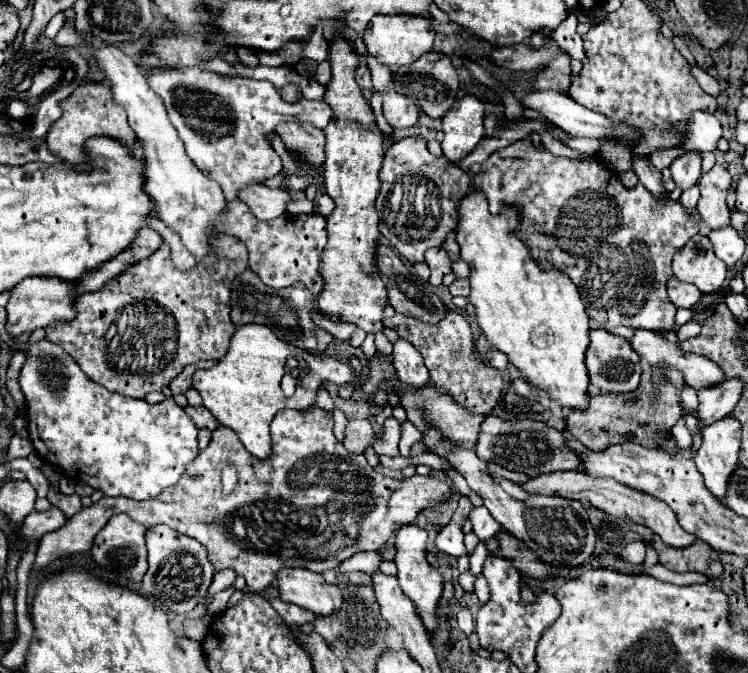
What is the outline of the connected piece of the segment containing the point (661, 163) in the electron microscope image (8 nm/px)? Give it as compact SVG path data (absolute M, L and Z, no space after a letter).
M678 147L666 149L666 151L656 151L656 153L650 155L650 163L652 163L654 167L658 167L658 171L662 171L662 169L670 167L670 163L672 163L674 159L678 159L680 155L684 155L684 153L686 153L686 151L684 151L684 149L678 149Z

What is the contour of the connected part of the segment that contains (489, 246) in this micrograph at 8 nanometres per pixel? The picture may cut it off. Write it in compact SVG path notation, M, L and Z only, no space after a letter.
M472 191L470 195L466 195L460 203L458 203L458 213L460 213L460 221L458 221L458 227L456 227L456 239L458 239L458 245L460 245L460 249L462 249L462 259L470 265L470 269L472 269L472 275L470 275L470 287L472 287L472 293L470 293L470 297L468 297L468 301L472 301L474 303L474 307L476 307L476 319L478 319L478 325L480 325L480 329L484 331L484 335L486 335L486 339L490 341L490 345L494 345L498 351L502 351L506 357L508 357L508 361L520 371L520 375L522 375L522 379L524 381L528 381L536 391L544 391L552 401L556 401L562 409L570 409L570 411L584 411L586 407L588 407L588 369L586 369L586 363L584 363L584 355L586 355L586 349L588 349L588 343L590 343L590 339L588 339L588 333L590 333L590 319L588 319L588 315L586 315L586 307L584 307L584 303L582 303L582 299L580 299L580 293L578 293L578 289L574 287L574 283L570 283L570 279L566 279L566 275L562 275L560 271L542 271L536 263L534 263L534 259L530 259L530 253L526 251L526 245L520 241L520 239L516 239L516 235L514 235L514 227L518 227L518 221L520 219L516 219L516 211L514 211L514 207L504 207L502 211L500 211L500 215L490 215L490 211L488 211L488 207L486 207L486 197L482 195L482 191Z

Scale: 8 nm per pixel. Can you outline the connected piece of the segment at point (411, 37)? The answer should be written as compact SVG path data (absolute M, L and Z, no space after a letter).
M376 15L364 31L364 43L368 55L376 57L382 65L410 65L432 49L434 35L432 21L422 15Z

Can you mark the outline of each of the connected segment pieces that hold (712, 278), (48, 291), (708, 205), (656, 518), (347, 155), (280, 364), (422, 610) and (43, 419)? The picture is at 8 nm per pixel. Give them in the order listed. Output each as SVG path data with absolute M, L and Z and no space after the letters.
M694 235L694 239L674 255L672 271L678 279L696 285L702 293L716 293L726 281L728 267L714 255L708 237Z
M40 275L40 277L28 277L18 287L14 287L10 293L10 301L6 305L8 319L6 319L6 331L8 335L20 335L26 331L34 331L38 327L46 327L54 321L68 321L74 319L74 303L76 303L76 293L74 293L74 283L62 281L54 275Z
M714 165L708 173L700 175L698 213L708 229L718 229L730 223L730 207L726 205L726 195L730 185L732 177L722 165Z
M564 471L564 473L554 473L554 475L532 477L522 485L522 489L532 493L532 495L556 495L556 497L564 497L564 499L588 501L592 507L596 507L596 509L600 509L612 517L630 519L632 523L638 523L638 525L652 529L666 545L676 547L676 549L684 549L696 541L694 535L686 533L680 527L678 517L674 515L674 511L666 503L662 503L660 499L654 499L652 495L646 495L644 491L636 491L632 487L626 487L626 485L622 485L610 477L592 477L592 475L582 473L582 471Z
M340 33L328 47L328 59L332 65L332 79L326 85L324 99L332 107L336 121L324 129L324 187L336 207L328 215L328 243L322 251L320 267L324 291L318 297L318 305L322 315L332 321L354 323L366 333L378 333L382 329L382 311L388 305L388 291L384 281L380 281L376 265L376 247L380 243L376 197L380 193L378 173L384 161L384 139L378 135L378 127L370 127L370 123L374 123L374 113L354 79L360 59Z
M246 325L238 327L232 335L228 353L206 371L196 371L192 385L202 395L204 407L220 421L222 425L234 429L244 443L244 447L256 457L256 459L268 459L272 455L272 443L270 443L270 421L274 415L282 409L298 409L296 397L286 397L280 387L280 379L284 375L284 367L288 357L302 357L308 363L310 373L314 375L314 383L308 383L306 387L306 409L314 403L314 391L322 387L324 381L334 381L338 385L344 385L352 379L352 369L344 363L340 363L334 357L314 357L308 351L302 351L298 347L292 347L284 341L280 341L272 329L266 325Z
M406 525L400 527L396 531L396 565L398 565L398 581L400 587L404 591L404 595L414 603L414 609L424 625L424 629L428 631L430 637L436 635L440 619L438 619L438 601L442 597L442 575L438 573L438 569L434 569L428 561L426 561L426 531L416 527L416 525Z
M46 337L26 347L26 363L22 365L18 383L26 397L26 429L36 453L46 463L60 467L70 479L88 483L104 495L124 495L136 501L152 499L166 487L174 485L182 477L182 471L186 471L186 465L198 455L198 429L172 397L158 405L150 405L146 401L108 391L106 387L86 379L78 363L60 345L48 341Z

